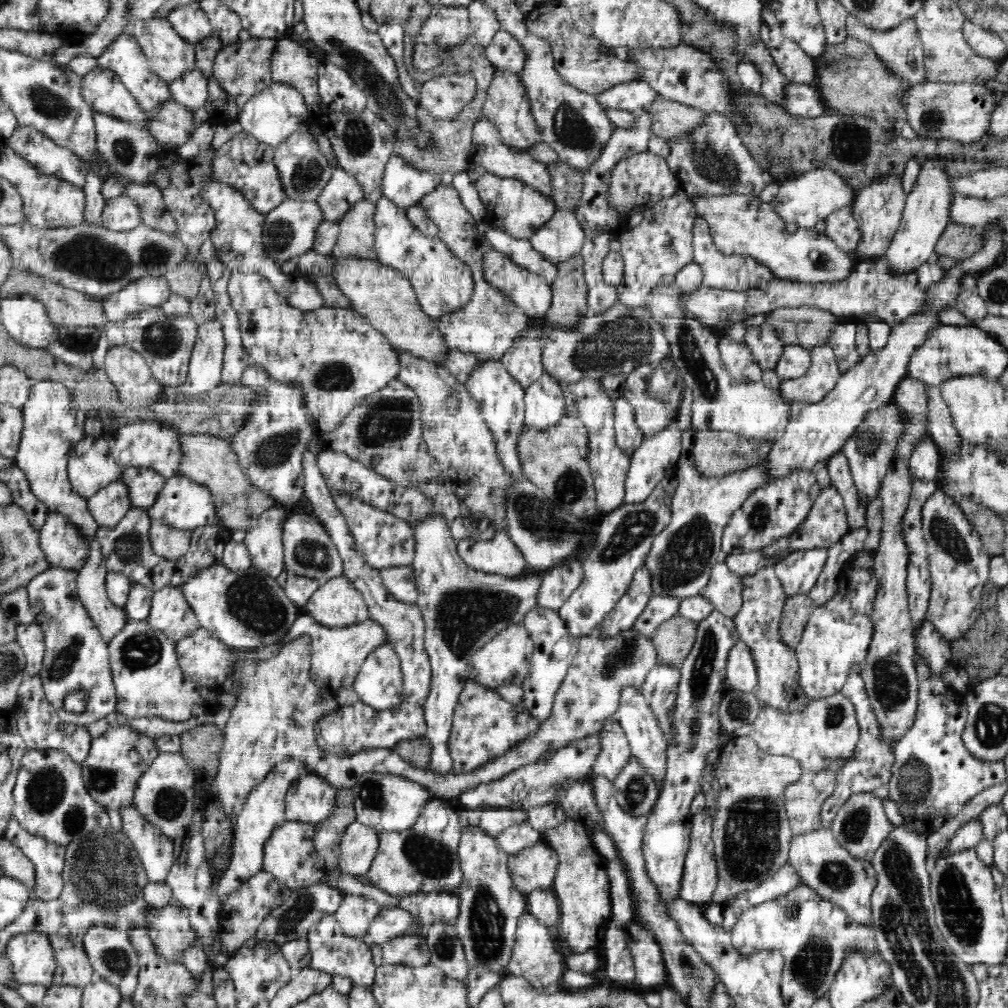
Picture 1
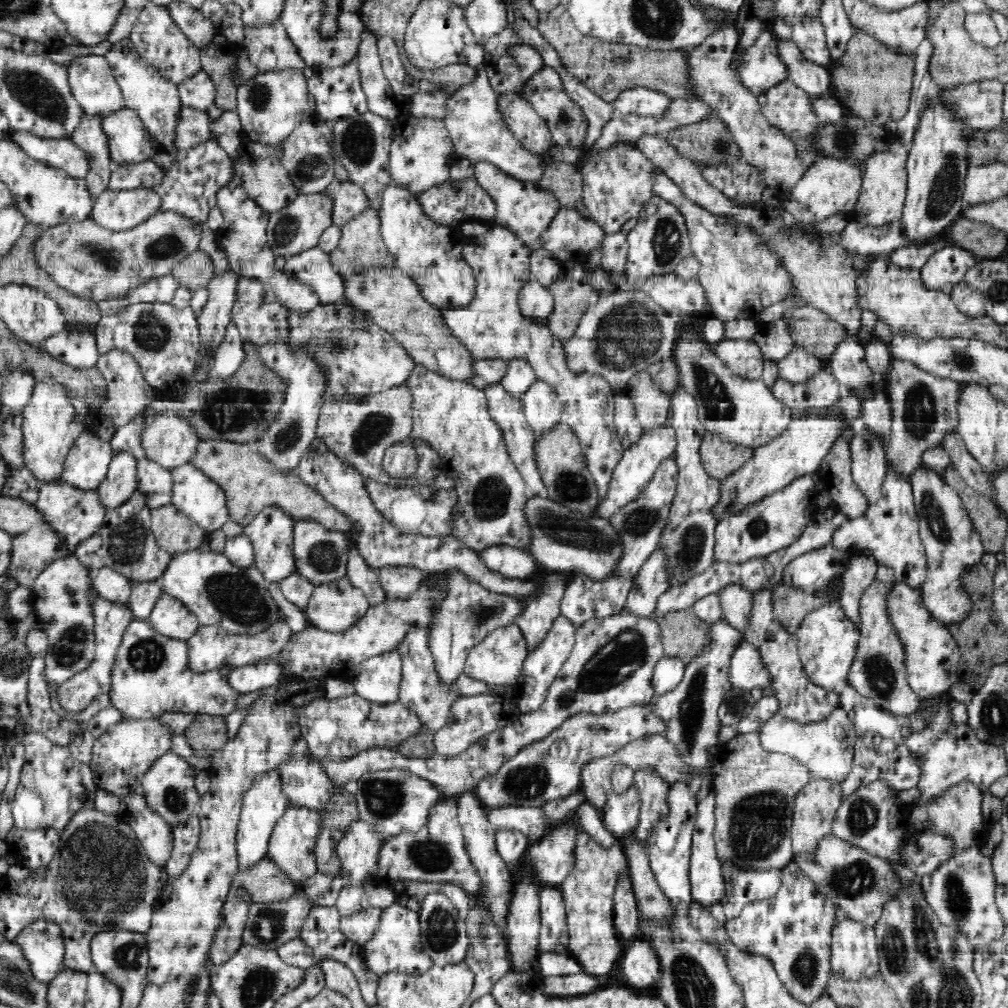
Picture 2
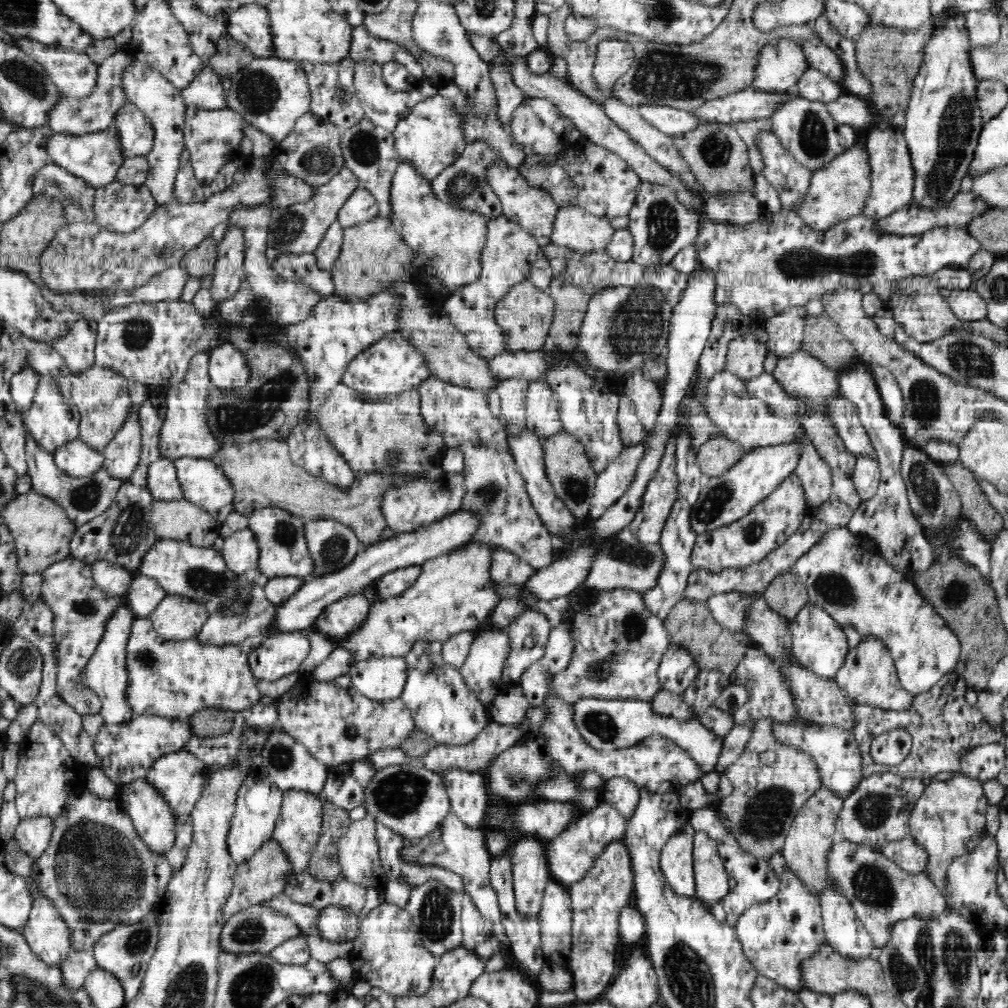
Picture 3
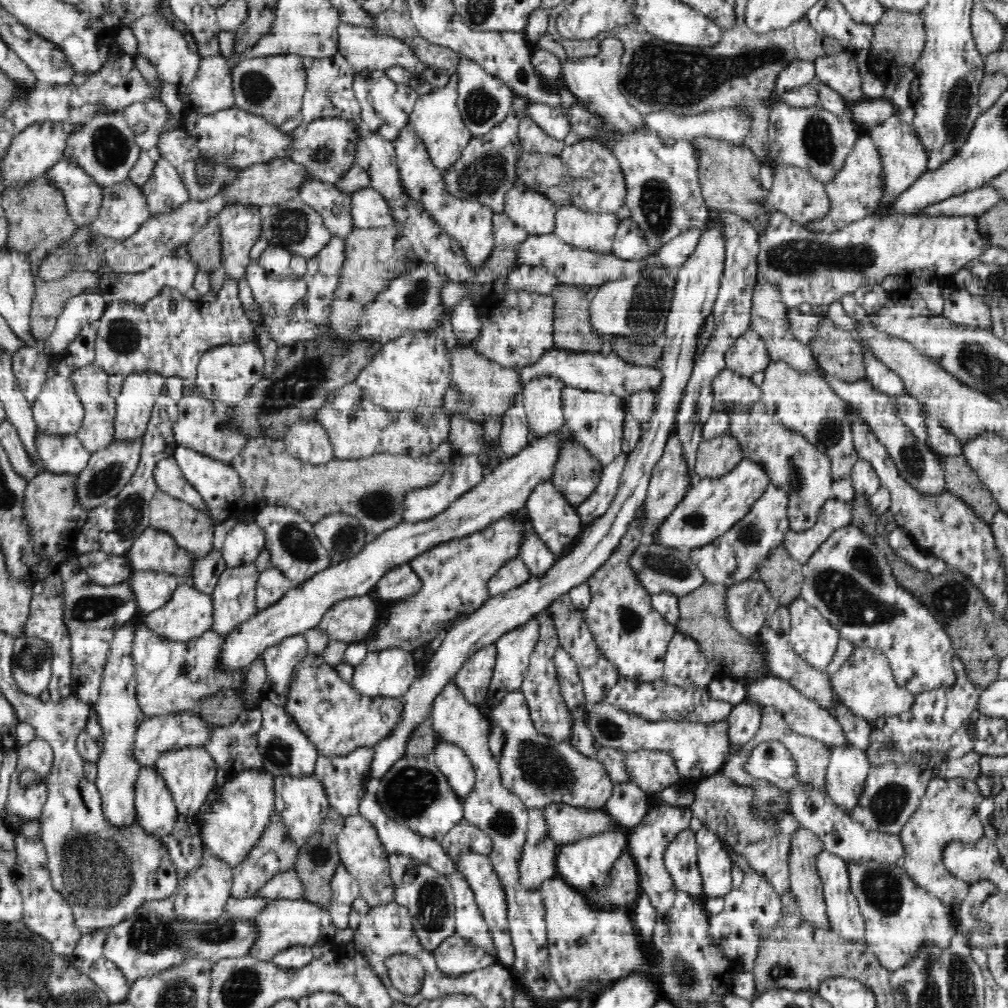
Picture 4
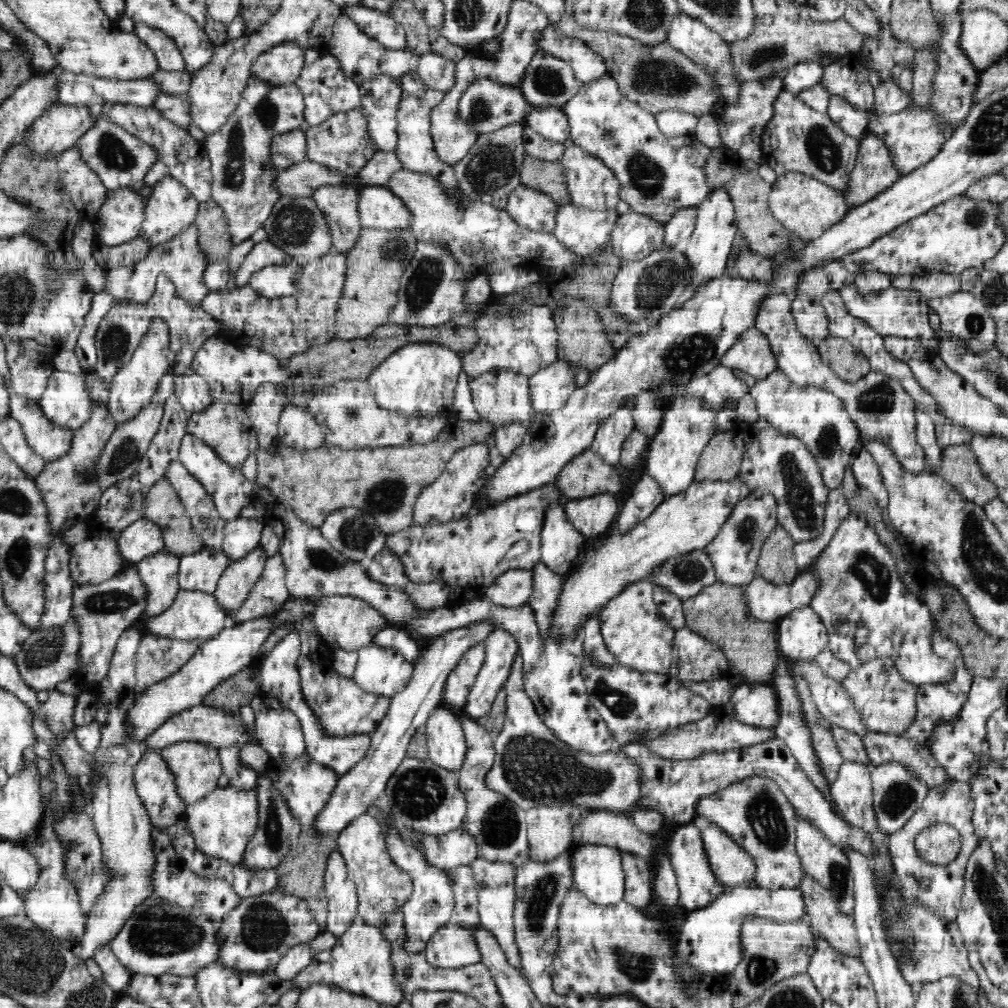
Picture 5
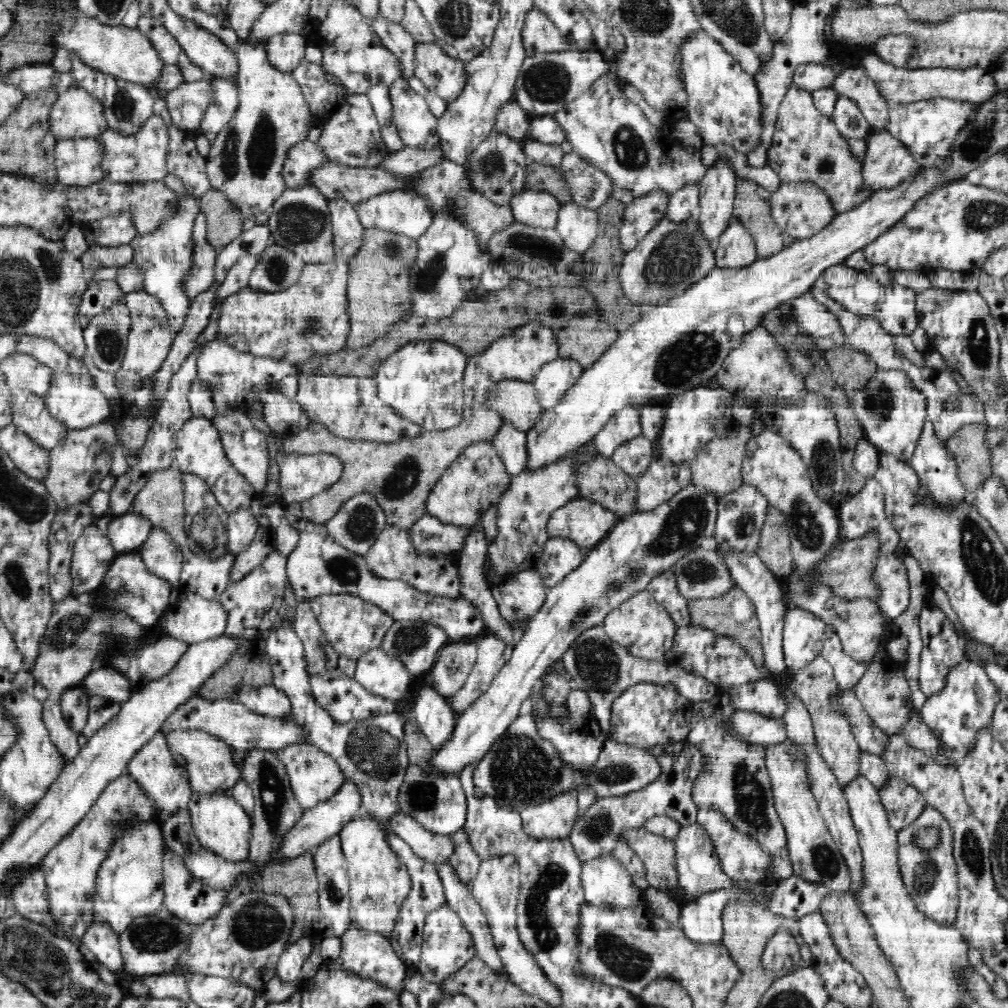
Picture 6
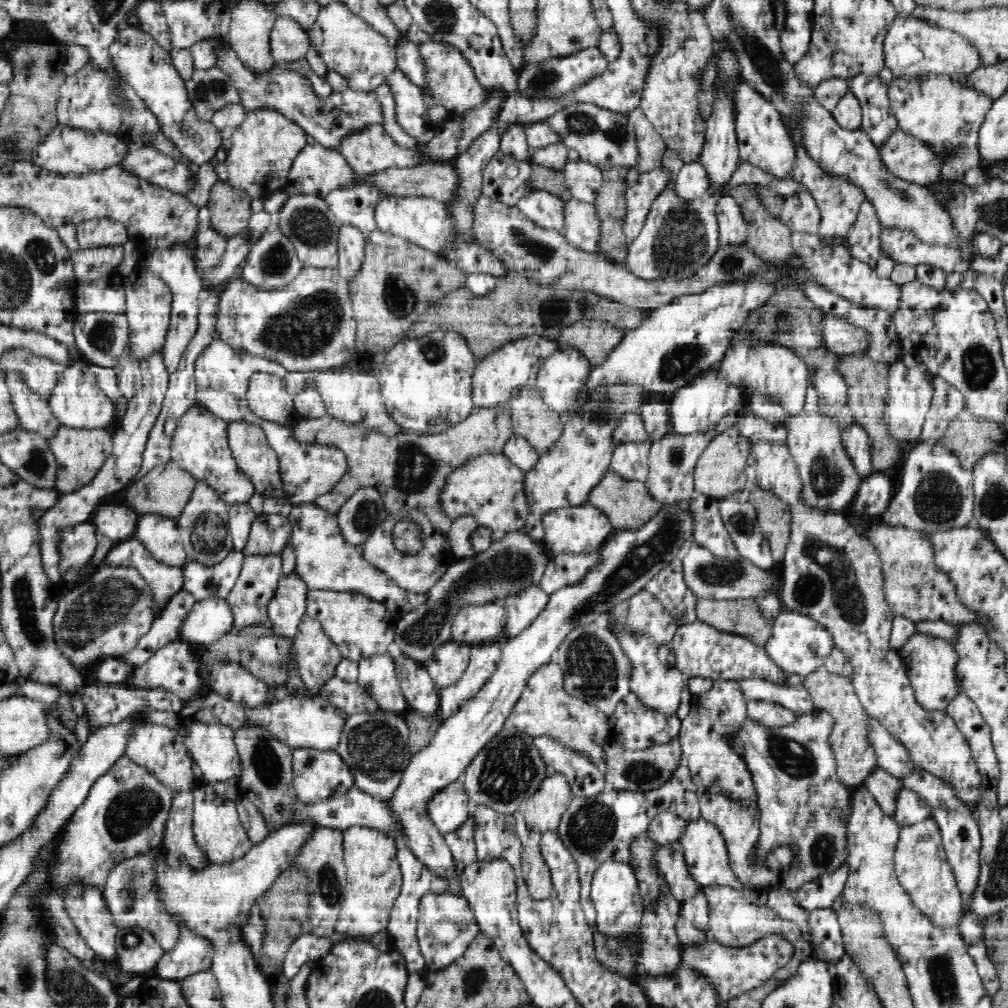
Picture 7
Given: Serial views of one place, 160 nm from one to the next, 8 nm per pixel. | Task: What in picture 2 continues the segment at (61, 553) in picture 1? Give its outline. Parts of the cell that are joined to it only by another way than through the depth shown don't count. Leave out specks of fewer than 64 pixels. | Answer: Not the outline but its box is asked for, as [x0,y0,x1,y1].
[35,479,106,554]

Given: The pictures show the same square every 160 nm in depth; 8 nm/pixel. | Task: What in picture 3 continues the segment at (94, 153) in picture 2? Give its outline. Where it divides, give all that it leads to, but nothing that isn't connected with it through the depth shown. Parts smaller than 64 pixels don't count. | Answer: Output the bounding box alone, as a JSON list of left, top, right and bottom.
[50,52,132,136]

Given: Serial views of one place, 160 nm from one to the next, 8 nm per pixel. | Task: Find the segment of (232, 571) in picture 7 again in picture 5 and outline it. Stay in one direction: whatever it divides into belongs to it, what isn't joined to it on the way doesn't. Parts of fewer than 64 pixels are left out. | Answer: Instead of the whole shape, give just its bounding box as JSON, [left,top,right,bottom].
[178,549,232,594]

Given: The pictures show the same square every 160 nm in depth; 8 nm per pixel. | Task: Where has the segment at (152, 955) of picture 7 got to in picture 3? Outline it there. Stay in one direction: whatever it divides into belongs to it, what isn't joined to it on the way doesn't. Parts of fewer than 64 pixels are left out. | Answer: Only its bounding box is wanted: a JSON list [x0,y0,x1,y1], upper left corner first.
[94,904,301,1002]

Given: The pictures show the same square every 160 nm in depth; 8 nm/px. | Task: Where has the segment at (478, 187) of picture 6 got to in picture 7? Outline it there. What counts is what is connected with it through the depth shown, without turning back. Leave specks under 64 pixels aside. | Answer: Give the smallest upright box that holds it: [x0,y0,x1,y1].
[482,150,531,206]

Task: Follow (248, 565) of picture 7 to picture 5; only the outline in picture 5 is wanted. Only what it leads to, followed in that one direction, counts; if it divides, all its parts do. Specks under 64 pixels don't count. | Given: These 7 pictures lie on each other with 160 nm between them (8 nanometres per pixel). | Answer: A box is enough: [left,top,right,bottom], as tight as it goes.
[231,552,288,625]

